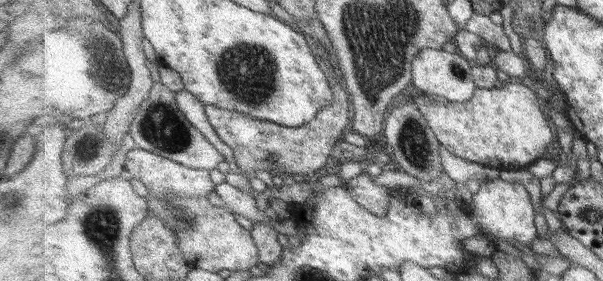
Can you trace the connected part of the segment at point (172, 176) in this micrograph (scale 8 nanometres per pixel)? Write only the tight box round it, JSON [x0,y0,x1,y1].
[124,146,214,197]

